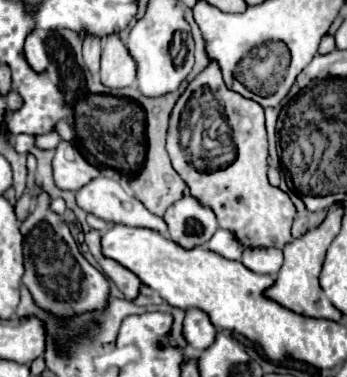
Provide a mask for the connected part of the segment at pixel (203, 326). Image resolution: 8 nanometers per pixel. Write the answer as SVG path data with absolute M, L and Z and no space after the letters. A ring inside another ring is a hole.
M190 308L186 310L186 320L184 320L184 338L186 342L196 348L196 350L206 350L212 346L212 338L216 338L216 328L212 326L208 314L202 310Z

